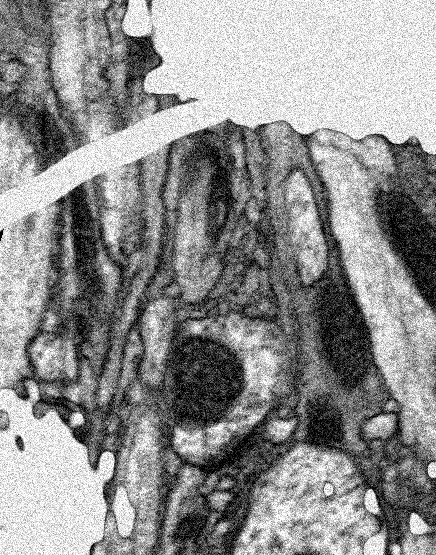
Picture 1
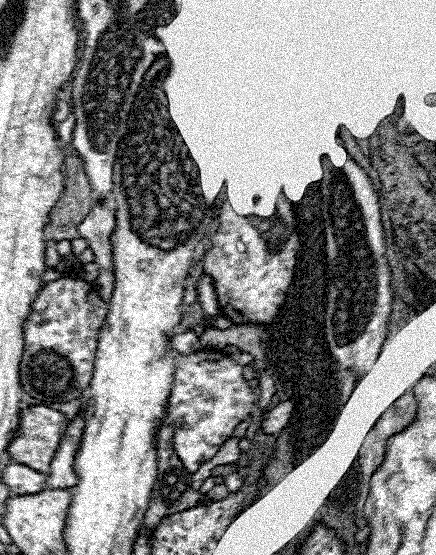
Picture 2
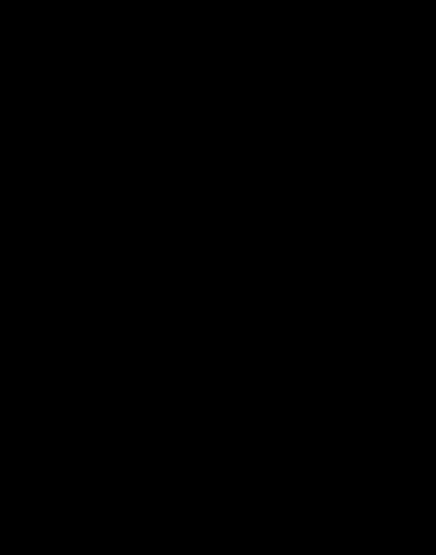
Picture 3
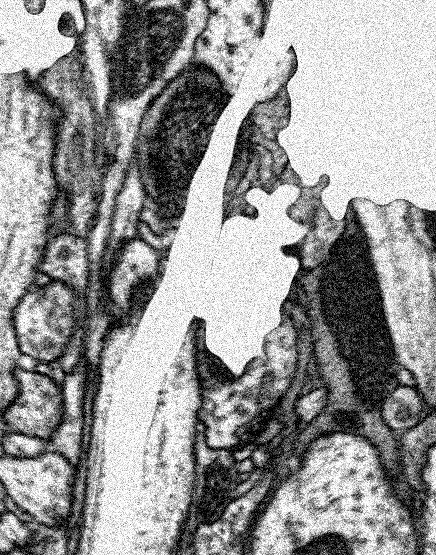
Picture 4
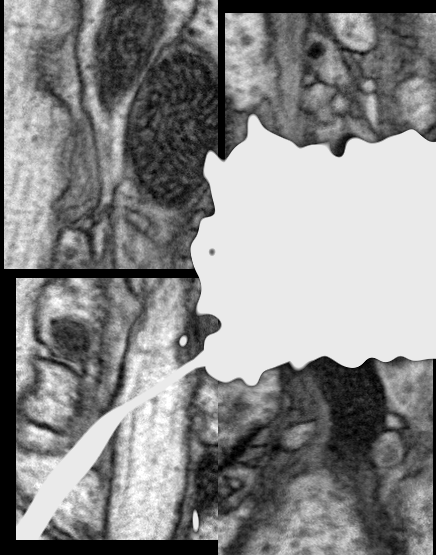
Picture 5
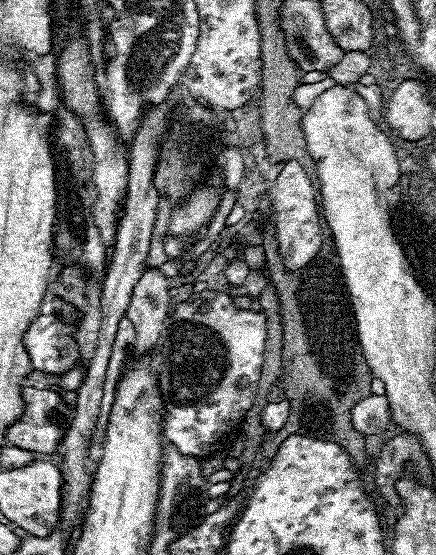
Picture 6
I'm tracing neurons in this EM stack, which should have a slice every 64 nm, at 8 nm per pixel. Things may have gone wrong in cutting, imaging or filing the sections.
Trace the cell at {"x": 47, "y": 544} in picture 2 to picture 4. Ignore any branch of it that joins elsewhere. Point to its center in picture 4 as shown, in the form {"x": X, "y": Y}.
{"x": 43, "y": 489}

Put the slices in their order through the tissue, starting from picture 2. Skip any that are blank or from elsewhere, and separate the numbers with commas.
2, 5, 4, 6, 1

